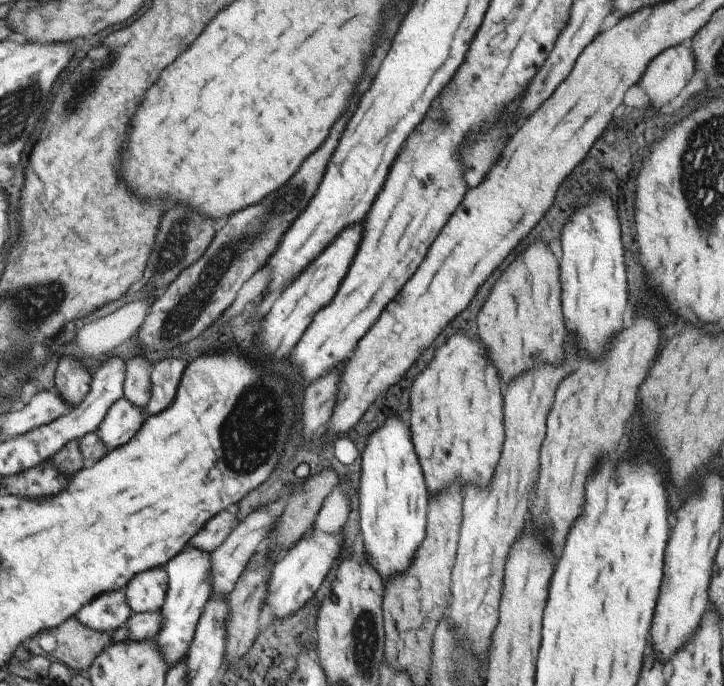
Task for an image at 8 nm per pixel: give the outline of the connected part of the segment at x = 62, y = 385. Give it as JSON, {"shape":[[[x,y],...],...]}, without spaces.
{"shape":[[[63,355],[54,371],[55,392],[73,408],[87,394],[92,372],[73,355]]]}

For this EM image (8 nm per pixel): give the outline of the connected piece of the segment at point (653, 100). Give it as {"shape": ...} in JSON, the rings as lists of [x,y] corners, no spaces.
{"shape":[[[675,46],[653,58],[637,86],[647,94],[649,106],[659,110],[671,102],[693,74],[693,58],[687,48]]]}

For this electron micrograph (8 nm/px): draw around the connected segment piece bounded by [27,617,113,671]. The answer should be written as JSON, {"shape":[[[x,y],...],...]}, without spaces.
{"shape":[[[75,617],[67,618],[47,633],[54,636],[55,648],[48,652],[39,647],[39,636],[33,636],[27,642],[30,656],[49,654],[74,669],[88,670],[93,659],[111,642],[113,632],[97,632],[81,624]]]}

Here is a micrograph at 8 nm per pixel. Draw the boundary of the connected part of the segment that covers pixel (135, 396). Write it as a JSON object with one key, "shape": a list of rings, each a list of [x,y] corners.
{"shape":[[[136,355],[125,362],[125,378],[122,384],[123,397],[142,408],[144,417],[146,402],[150,397],[151,364],[145,355]]]}

